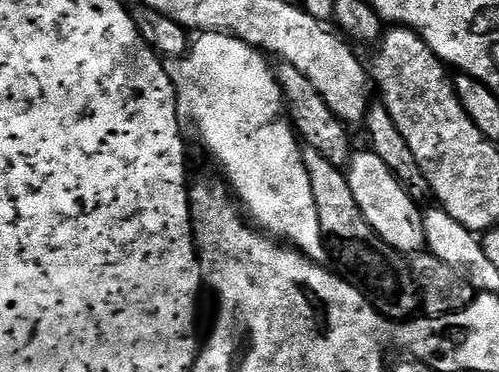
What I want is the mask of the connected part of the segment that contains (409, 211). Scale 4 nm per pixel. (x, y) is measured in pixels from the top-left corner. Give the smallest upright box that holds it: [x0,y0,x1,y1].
[346,150,427,254]

